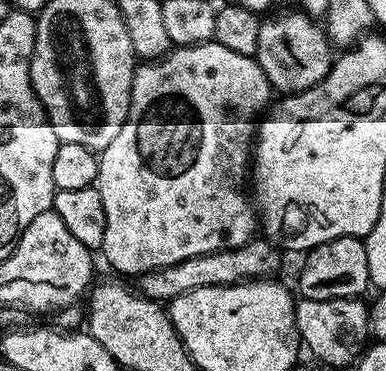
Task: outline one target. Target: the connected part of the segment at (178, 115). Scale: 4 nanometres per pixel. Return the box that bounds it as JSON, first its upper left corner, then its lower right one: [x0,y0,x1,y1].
[93,41,273,277]

